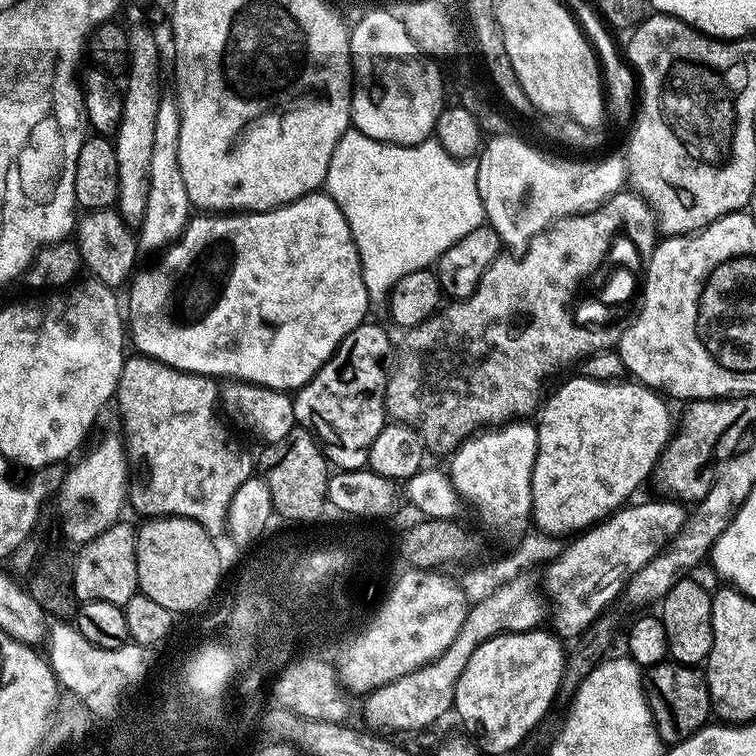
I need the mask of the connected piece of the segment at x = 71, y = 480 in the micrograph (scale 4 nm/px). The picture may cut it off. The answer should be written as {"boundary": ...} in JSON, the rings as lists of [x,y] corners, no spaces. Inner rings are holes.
{"boundary":[[[119,429],[116,430],[108,431],[80,462],[67,469],[55,497],[54,505],[62,530],[75,545],[92,541],[102,534],[121,519],[120,514],[126,508],[130,463],[125,437]]]}

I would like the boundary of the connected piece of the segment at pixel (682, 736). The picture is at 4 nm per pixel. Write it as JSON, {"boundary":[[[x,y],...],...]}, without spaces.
{"boundary":[[[665,662],[655,664],[653,668],[645,668],[643,673],[644,696],[648,699],[652,720],[665,745],[680,744],[709,723],[714,712],[712,695],[705,673],[699,667]]]}

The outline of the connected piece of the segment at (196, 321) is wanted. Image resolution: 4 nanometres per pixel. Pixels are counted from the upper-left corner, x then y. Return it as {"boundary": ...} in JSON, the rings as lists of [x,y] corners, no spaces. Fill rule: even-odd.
{"boundary":[[[317,190],[309,196],[298,198],[281,208],[269,212],[237,212],[235,214],[196,214],[189,219],[184,233],[163,249],[157,268],[141,267],[127,285],[126,332],[137,353],[149,356],[179,372],[193,372],[195,376],[221,378],[228,382],[240,381],[256,384],[258,387],[273,388],[279,392],[291,393],[310,383],[314,374],[336,353],[338,346],[359,326],[369,319],[370,301],[366,294],[366,282],[362,282],[362,262],[356,249],[350,226],[338,210],[338,206],[323,191]]]}

